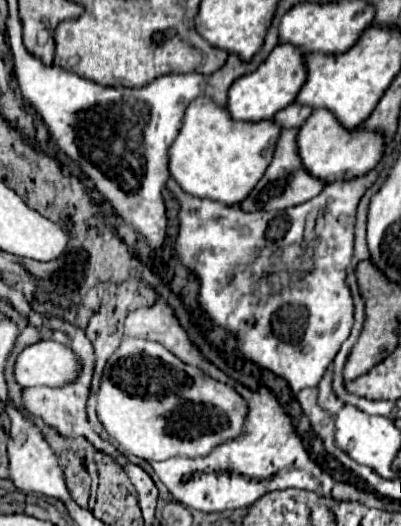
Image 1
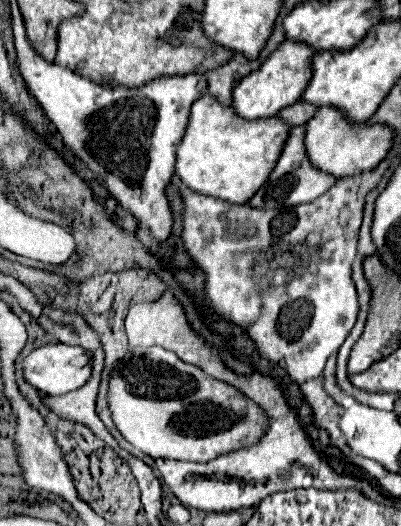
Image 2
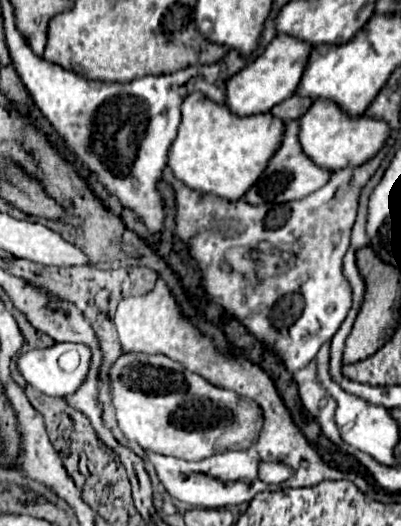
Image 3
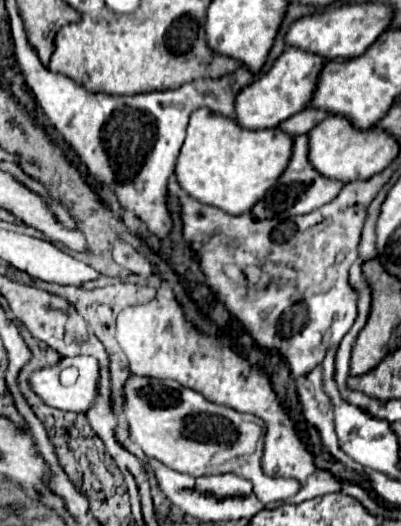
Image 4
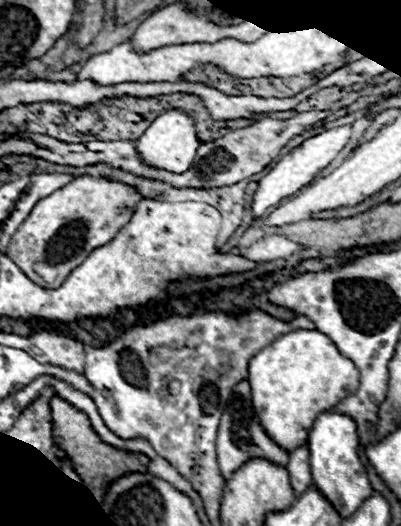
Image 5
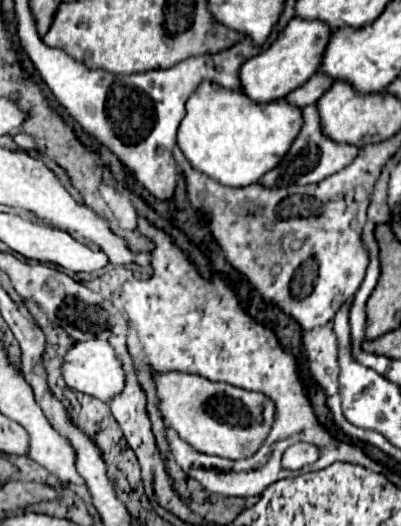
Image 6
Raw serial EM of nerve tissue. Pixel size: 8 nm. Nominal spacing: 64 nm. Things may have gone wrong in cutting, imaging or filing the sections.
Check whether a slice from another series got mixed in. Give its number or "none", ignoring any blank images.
none

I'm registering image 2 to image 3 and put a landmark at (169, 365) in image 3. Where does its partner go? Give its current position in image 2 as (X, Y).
(182, 368)

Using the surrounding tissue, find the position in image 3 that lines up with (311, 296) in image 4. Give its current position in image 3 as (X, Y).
(312, 279)

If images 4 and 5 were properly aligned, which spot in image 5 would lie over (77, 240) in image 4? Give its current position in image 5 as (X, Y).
(302, 207)

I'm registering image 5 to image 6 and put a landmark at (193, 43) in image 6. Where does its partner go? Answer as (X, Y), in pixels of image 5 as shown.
(398, 396)

